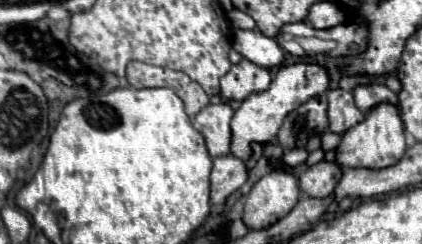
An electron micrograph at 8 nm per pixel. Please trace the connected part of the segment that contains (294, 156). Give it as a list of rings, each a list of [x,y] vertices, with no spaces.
[[[295,147],[295,149],[291,149],[291,151],[285,151],[283,161],[285,161],[287,167],[295,167],[295,165],[299,165],[299,163],[305,163],[305,161],[307,161],[307,155],[309,155],[309,153],[307,153],[303,147]]]

